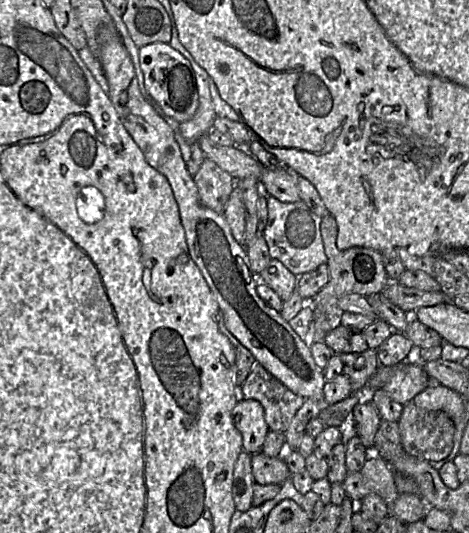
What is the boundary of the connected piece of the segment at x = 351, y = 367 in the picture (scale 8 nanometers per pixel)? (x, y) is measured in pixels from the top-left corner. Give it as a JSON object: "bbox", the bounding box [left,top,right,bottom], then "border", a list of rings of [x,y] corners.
{"bbox":[338,349,379,392],"border":[[[376,349],[338,354],[343,362],[343,373],[349,378],[353,392],[367,390],[369,378],[379,367]]]}

